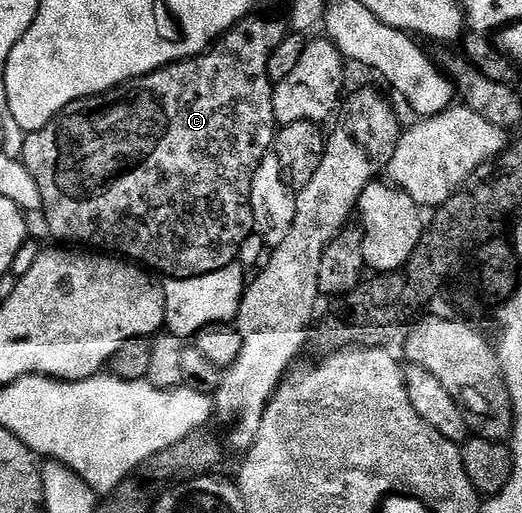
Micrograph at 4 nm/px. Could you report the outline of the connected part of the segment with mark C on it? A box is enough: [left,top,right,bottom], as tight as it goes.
[22,16,290,279]

